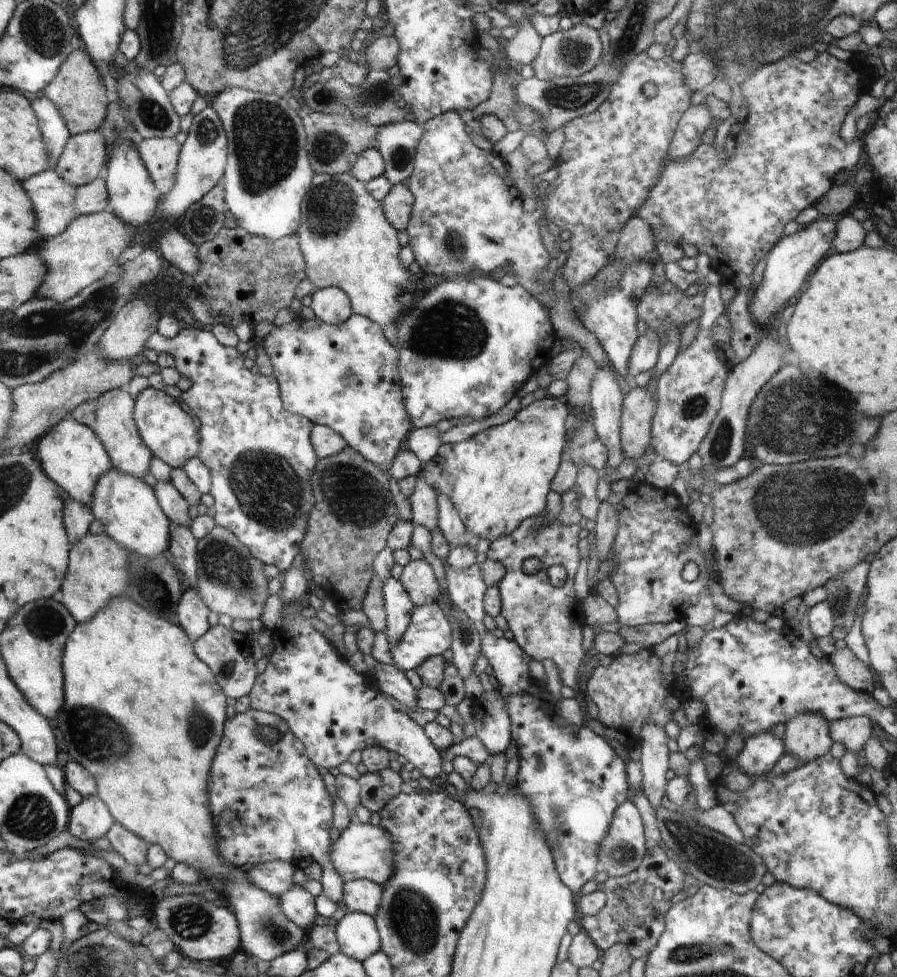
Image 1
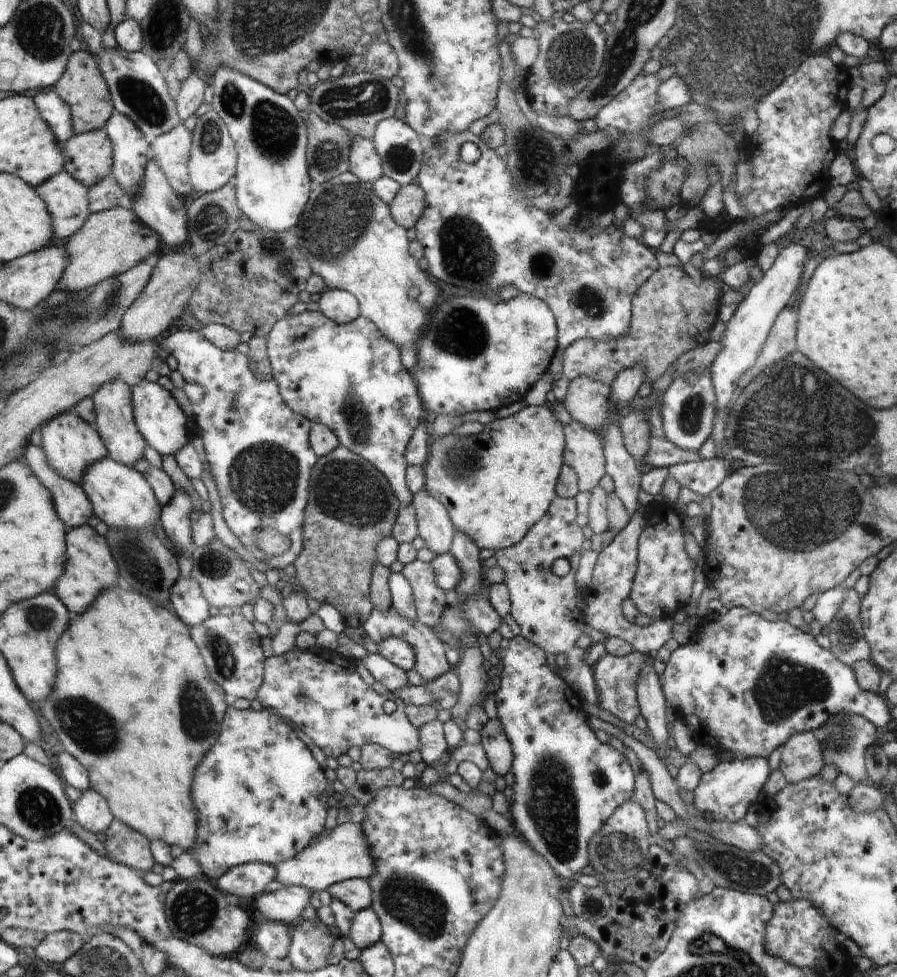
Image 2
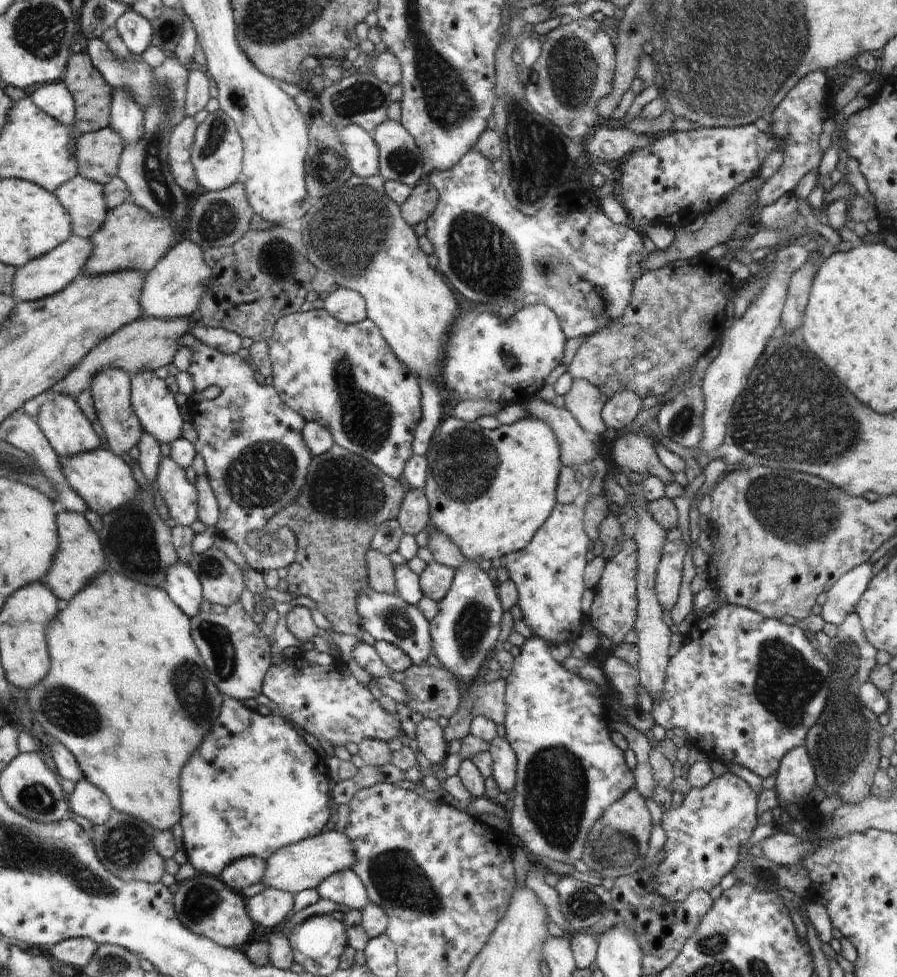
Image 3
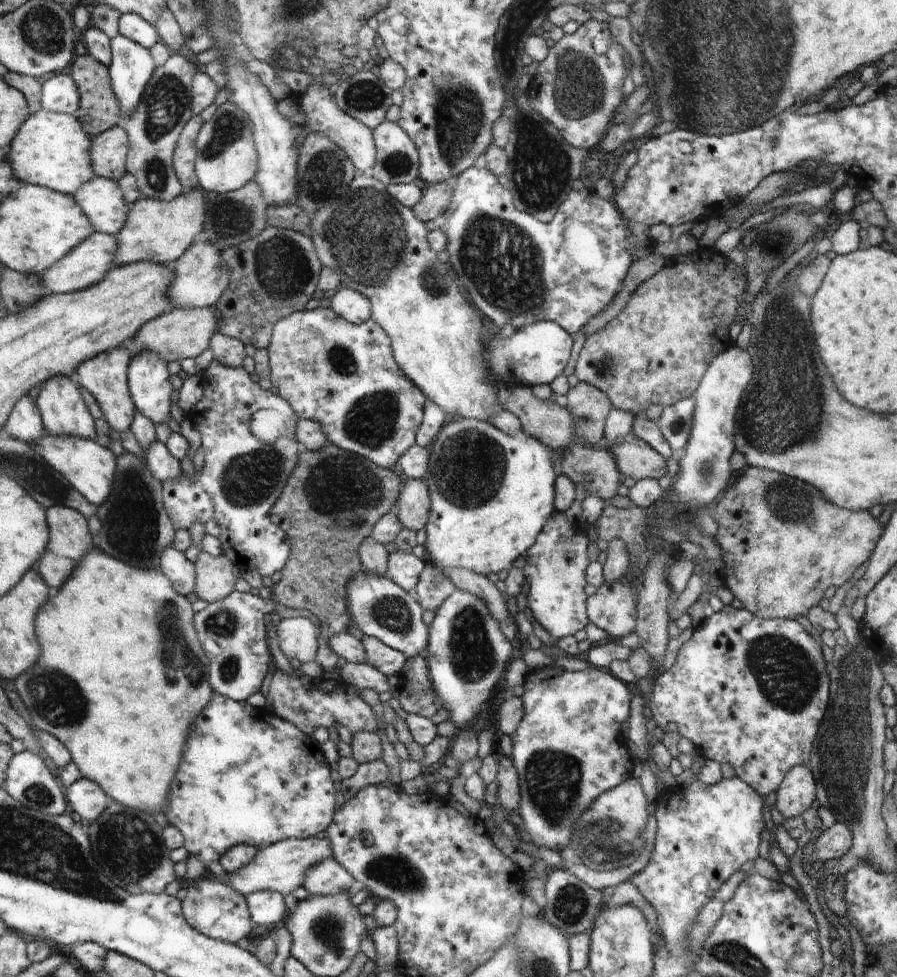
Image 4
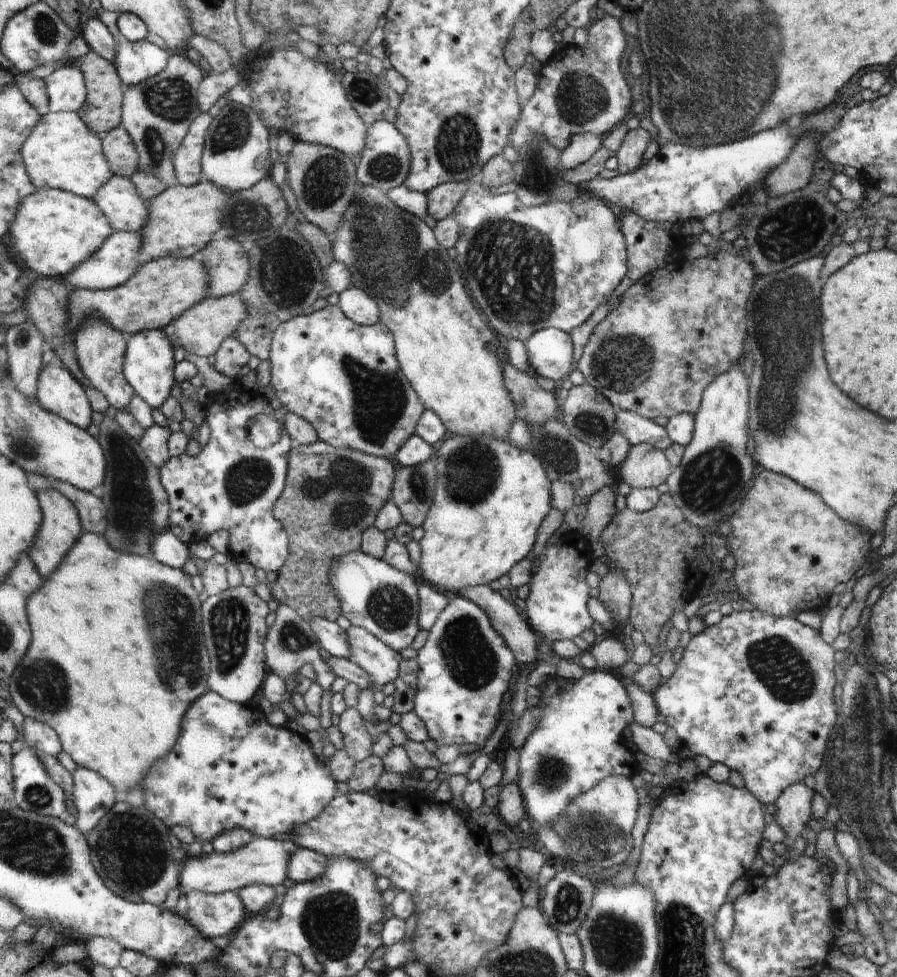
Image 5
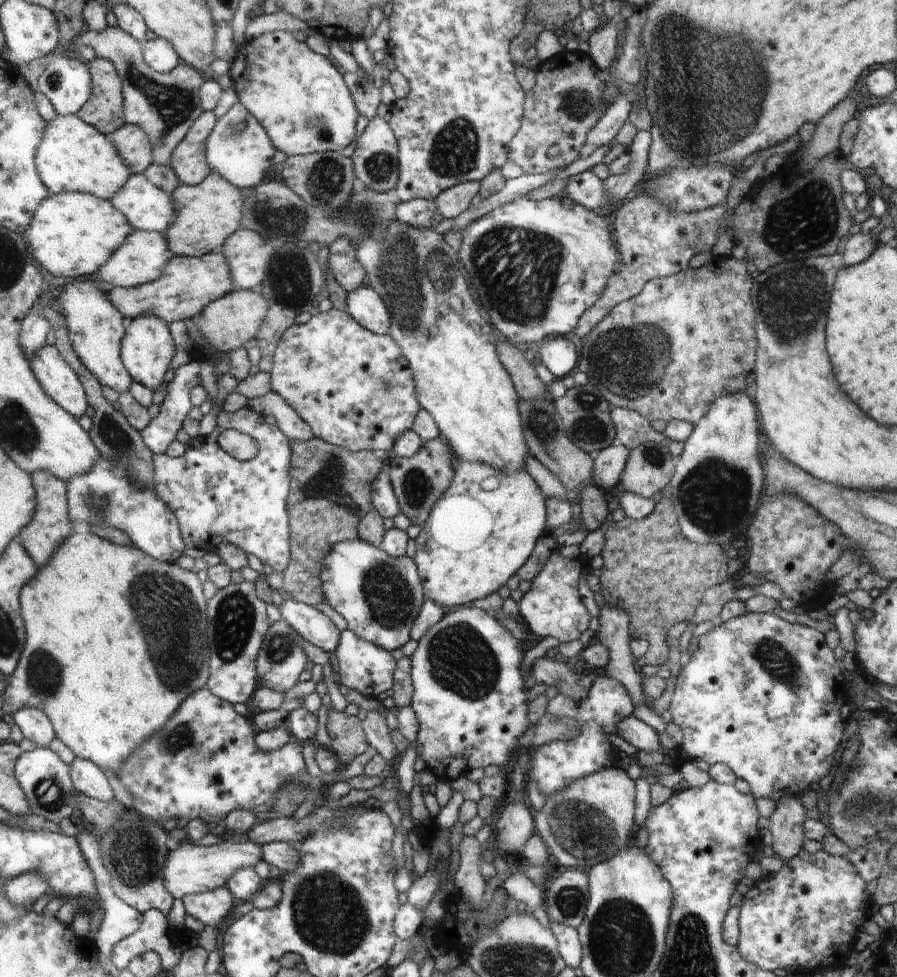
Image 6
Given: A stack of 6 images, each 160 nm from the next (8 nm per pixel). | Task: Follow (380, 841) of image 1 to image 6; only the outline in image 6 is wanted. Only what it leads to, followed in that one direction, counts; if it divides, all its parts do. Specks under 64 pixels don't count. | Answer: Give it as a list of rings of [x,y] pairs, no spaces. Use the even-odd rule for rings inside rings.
[[[190,840],[181,841],[174,845],[170,843],[169,853],[166,855],[165,863],[161,872],[161,881],[164,888],[174,898],[184,898],[188,895],[209,891],[227,884],[232,874],[238,869],[252,867],[262,860],[259,844],[250,841],[221,840],[215,845],[199,845]]]

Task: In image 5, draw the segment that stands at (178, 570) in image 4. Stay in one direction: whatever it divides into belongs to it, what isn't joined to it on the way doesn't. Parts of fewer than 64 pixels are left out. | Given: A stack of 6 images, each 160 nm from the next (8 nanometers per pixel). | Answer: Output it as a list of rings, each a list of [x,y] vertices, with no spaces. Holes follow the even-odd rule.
[[[169,527],[153,534],[151,544],[152,556],[165,565],[182,569],[192,558],[188,545],[182,542]]]

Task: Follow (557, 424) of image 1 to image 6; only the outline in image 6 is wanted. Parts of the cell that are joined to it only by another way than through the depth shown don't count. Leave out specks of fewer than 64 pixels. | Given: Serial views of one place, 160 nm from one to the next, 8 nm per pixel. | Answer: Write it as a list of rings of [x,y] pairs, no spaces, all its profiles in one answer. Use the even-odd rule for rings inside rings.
[[[460,461],[452,485],[431,510],[431,516],[416,540],[415,563],[422,576],[423,593],[444,610],[470,605],[498,592],[531,558],[534,544],[546,528],[547,502],[538,483],[526,470],[505,475],[484,463]]]

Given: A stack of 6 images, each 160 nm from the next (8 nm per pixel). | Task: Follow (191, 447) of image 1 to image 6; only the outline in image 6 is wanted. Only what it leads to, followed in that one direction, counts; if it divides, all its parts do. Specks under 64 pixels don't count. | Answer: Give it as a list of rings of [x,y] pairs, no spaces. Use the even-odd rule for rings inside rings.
[[[143,314],[128,323],[128,338],[124,338],[124,366],[132,370],[134,382],[147,386],[151,391],[162,382],[170,362],[174,358],[174,340],[168,332],[168,326],[155,314]]]

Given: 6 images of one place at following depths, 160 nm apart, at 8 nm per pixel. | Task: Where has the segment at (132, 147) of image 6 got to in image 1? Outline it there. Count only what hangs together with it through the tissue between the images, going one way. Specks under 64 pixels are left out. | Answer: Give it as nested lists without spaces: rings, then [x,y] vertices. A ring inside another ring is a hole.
[[[101,130],[71,135],[55,171],[75,188],[104,178],[108,165],[108,142]]]

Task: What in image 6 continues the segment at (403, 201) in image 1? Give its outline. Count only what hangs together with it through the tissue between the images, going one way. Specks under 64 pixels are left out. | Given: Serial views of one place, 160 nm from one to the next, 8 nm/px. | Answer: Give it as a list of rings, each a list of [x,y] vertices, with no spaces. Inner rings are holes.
[[[479,181],[462,182],[459,185],[454,185],[452,188],[444,191],[435,200],[438,202],[437,212],[443,218],[455,219],[459,214],[462,214],[472,205],[472,198],[479,194]]]

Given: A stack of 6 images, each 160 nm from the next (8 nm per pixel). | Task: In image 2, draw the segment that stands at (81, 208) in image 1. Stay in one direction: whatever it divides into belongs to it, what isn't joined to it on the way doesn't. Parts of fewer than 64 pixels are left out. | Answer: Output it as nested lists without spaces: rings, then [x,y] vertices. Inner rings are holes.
[[[108,176],[96,185],[90,186],[89,206],[92,213],[107,211],[114,207],[130,209],[131,200],[127,192],[117,183],[117,180]]]

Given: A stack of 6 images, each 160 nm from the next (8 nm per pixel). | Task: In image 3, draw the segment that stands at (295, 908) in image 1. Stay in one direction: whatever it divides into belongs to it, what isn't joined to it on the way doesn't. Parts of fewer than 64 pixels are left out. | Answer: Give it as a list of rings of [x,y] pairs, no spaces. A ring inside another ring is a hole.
[[[272,887],[248,899],[248,914],[256,924],[278,930],[292,914],[295,895]]]

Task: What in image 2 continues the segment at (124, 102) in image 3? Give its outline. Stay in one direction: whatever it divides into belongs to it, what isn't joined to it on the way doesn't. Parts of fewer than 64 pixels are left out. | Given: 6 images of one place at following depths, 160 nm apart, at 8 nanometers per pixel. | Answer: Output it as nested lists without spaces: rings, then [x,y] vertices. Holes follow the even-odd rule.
[[[121,112],[112,113],[103,128],[107,131],[113,146],[113,172],[117,183],[127,192],[133,193],[150,155],[150,139]]]

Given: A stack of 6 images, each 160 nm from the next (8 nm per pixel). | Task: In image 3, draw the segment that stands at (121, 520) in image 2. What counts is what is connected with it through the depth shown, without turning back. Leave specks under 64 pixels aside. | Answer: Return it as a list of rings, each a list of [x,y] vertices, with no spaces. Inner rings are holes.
[[[107,446],[90,452],[79,452],[72,456],[58,457],[67,483],[84,499],[88,509],[94,510],[101,517],[119,509],[125,502],[130,502],[136,496],[136,480],[132,478],[126,462]]]

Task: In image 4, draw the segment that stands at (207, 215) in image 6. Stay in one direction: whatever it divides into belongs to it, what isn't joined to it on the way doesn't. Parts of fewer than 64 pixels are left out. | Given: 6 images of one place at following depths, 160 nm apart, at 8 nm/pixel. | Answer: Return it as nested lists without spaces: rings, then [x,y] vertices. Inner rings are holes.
[[[198,187],[187,189],[171,201],[142,197],[130,205],[127,222],[116,235],[116,265],[153,262],[163,265],[179,260],[194,244],[194,236],[202,232],[206,212],[204,191]]]

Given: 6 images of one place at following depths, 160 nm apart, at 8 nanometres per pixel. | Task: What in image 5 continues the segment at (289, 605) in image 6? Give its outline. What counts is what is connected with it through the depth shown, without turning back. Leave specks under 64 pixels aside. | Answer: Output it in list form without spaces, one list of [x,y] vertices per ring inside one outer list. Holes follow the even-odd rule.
[[[314,615],[308,620],[319,648],[324,648],[332,657],[349,658],[349,642],[346,631],[336,621]]]

